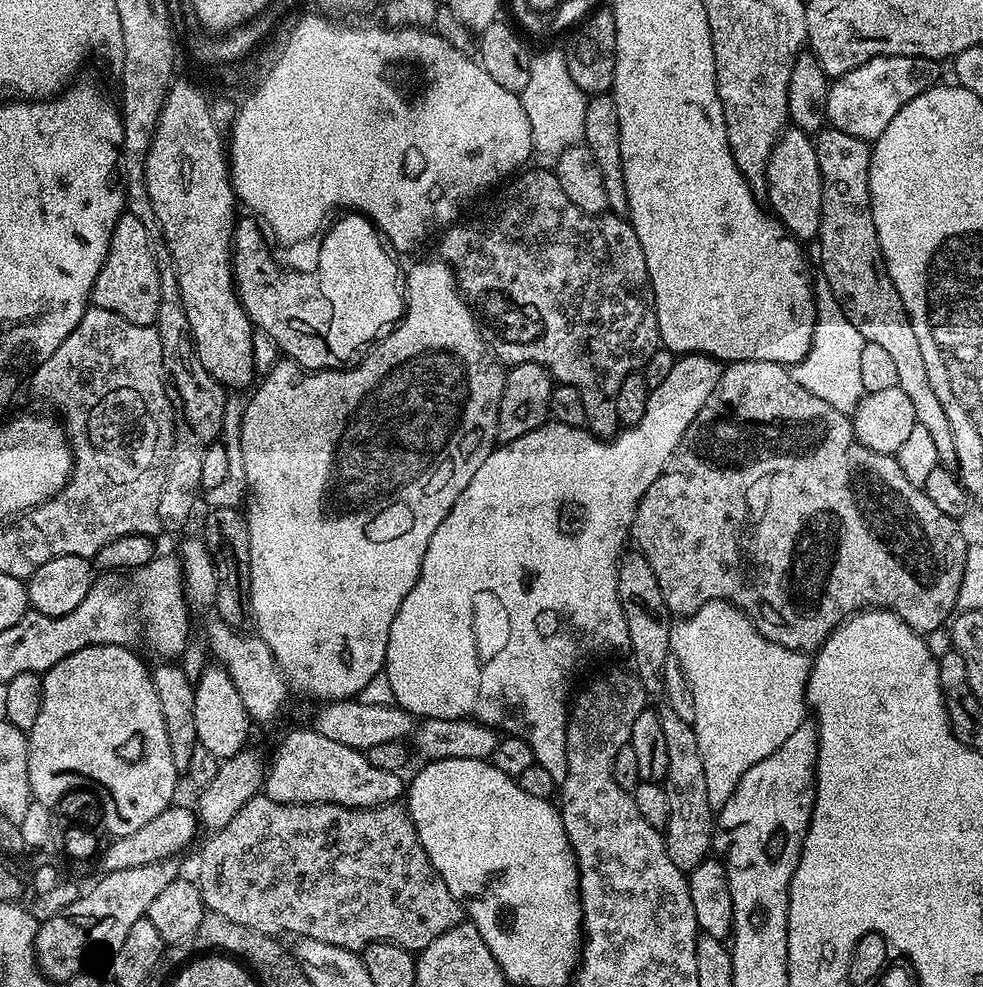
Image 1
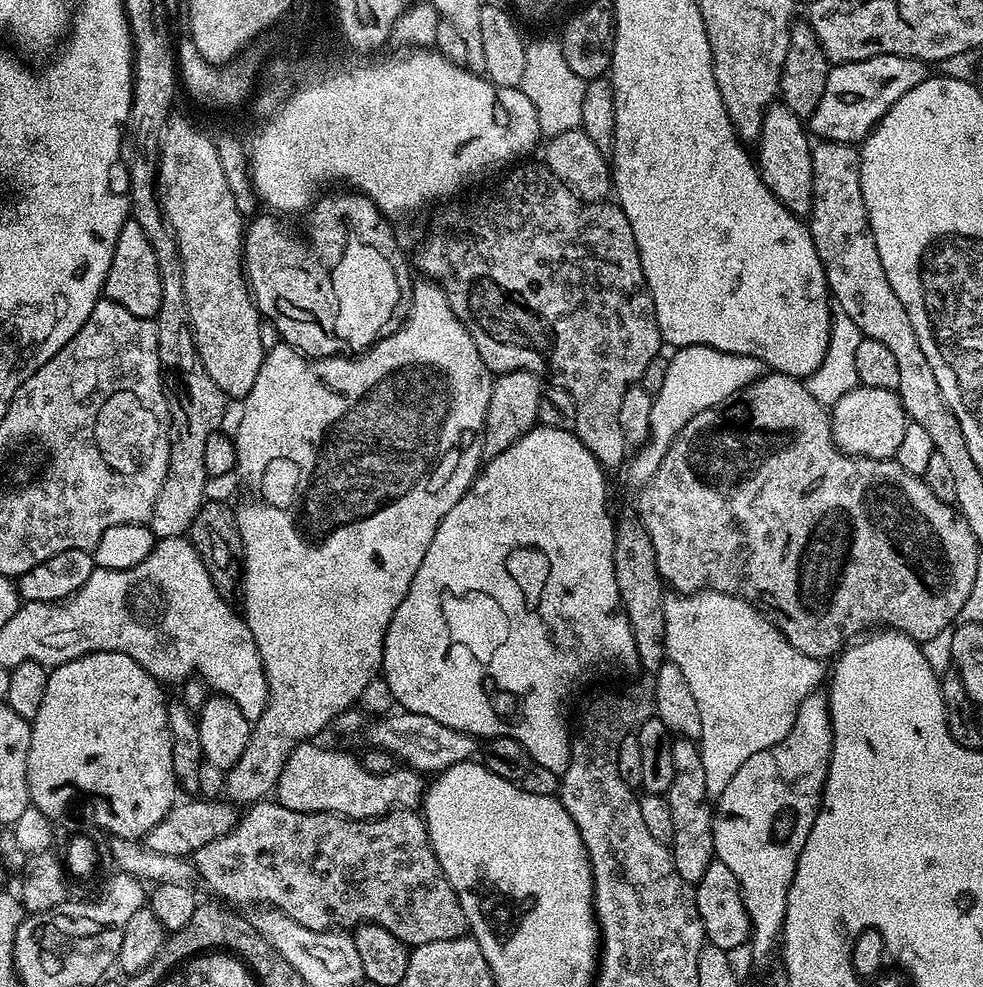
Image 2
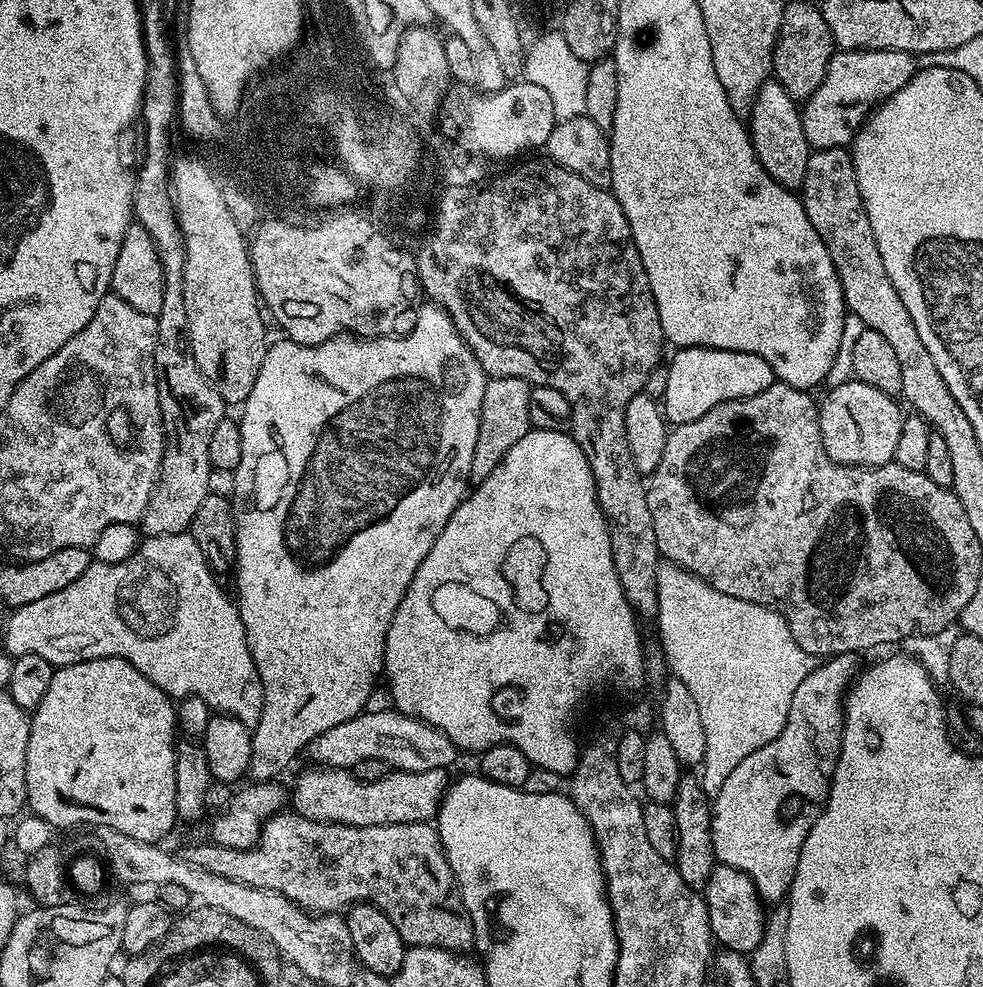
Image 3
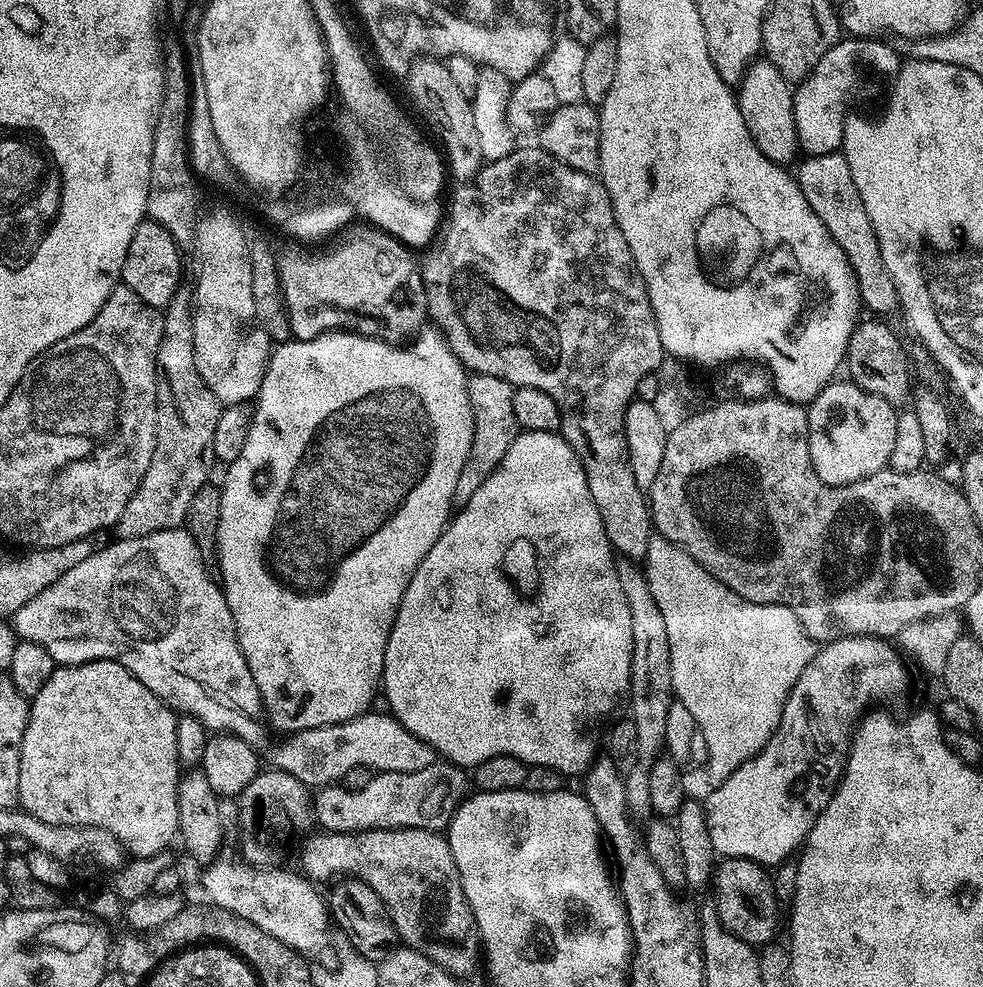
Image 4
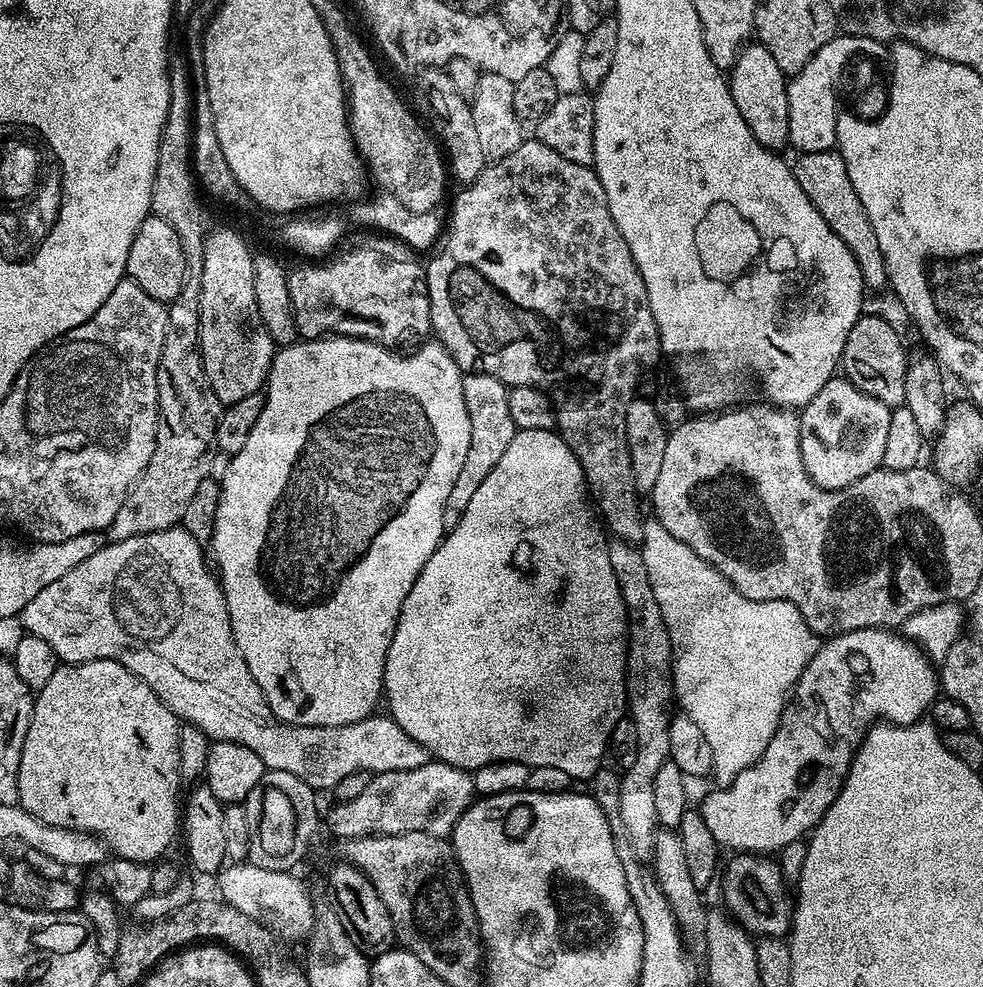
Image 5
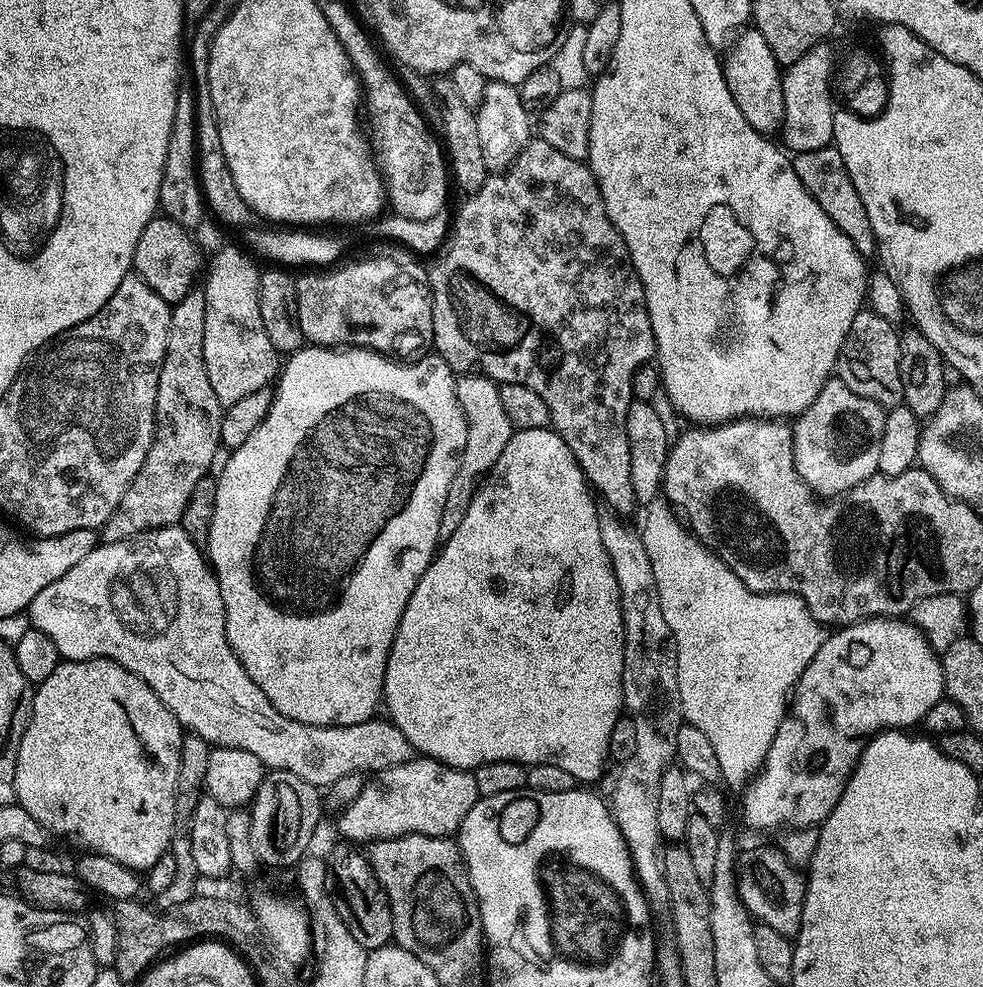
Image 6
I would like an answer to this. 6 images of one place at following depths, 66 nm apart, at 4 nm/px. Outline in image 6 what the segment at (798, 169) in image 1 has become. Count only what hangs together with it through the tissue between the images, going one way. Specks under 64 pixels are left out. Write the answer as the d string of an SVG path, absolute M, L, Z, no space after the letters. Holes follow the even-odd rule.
M754 26L745 27L727 48L728 53L723 53L722 56L722 67L730 98L734 98L734 106L742 110L742 118L746 118L746 122L750 122L756 132L779 133L784 121L782 65L774 58L774 50L766 46L766 38L762 38L762 34Z

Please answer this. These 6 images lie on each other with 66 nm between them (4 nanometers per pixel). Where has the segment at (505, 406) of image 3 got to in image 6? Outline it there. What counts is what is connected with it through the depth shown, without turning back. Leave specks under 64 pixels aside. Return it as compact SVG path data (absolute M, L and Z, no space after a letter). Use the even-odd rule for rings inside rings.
M476 370L465 372L456 376L456 393L458 406L462 406L462 414L466 418L466 446L460 455L460 468L454 474L454 482L450 482L446 503L442 506L441 541L448 540L450 534L458 530L462 518L466 518L466 510L474 498L478 481L485 474L491 473L494 462L502 458L502 450L506 450L506 442L510 442L514 431L502 407L500 384L497 381Z

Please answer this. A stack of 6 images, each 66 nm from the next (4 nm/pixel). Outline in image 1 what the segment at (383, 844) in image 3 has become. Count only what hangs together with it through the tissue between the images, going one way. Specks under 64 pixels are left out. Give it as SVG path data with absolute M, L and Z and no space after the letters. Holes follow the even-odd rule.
M259 795L250 798L226 826L215 829L212 836L204 844L200 852L200 876L198 883L200 893L204 899L204 906L208 912L222 914L222 918L230 918L230 922L238 922L250 930L258 930L267 936L279 937L280 932L289 932L293 938L308 937L326 942L333 946L344 947L346 950L359 953L368 944L397 944L408 949L409 952L419 953L421 948L430 946L434 938L446 934L454 926L458 926L465 919L466 913L461 901L450 894L446 882L434 870L422 842L418 838L418 830L412 821L412 815L403 803L383 804L377 808L347 808L337 804L283 804L274 802L269 796Z

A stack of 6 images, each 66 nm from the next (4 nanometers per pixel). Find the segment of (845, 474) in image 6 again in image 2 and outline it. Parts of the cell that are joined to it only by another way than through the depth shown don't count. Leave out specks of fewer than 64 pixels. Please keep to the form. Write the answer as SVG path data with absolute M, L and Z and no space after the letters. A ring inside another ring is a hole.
M857 386L848 393L838 398L836 404L831 405L832 437L834 442L848 456L865 456L875 460L890 460L895 457L899 444L902 442L902 434L906 434L906 426L910 422L904 413L904 407L899 395L893 390L881 388L866 388Z

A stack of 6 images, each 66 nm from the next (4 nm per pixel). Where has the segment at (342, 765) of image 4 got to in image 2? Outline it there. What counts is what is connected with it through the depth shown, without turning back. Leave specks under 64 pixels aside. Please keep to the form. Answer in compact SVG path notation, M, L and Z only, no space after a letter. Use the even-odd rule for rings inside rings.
M400 710L369 723L367 732L369 740L367 743L371 747L381 748L394 754L397 761L403 762L407 767L421 774L442 773L450 766L473 759L478 752L477 737L462 730L454 730L450 726L442 726L442 722L434 722L434 718L426 718L426 714Z

